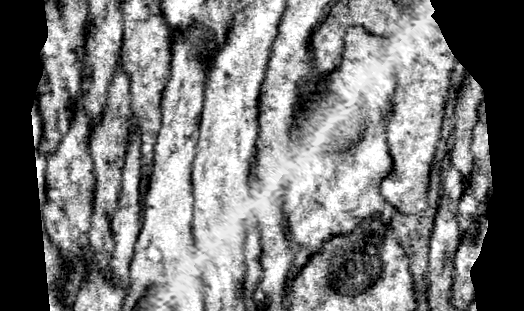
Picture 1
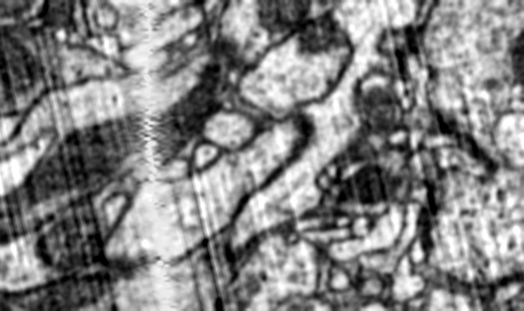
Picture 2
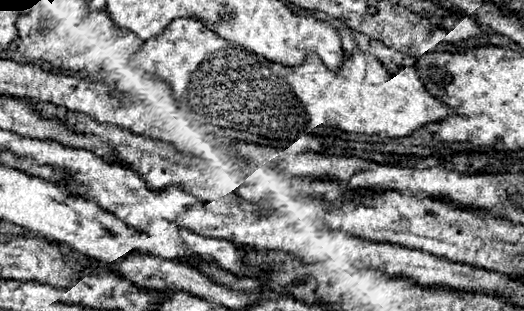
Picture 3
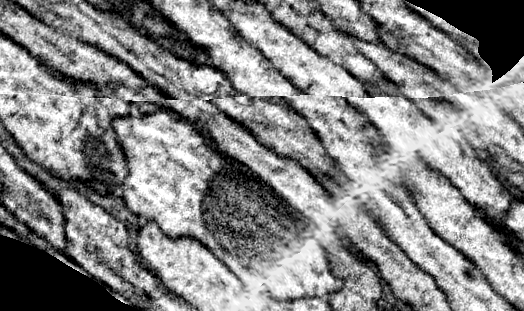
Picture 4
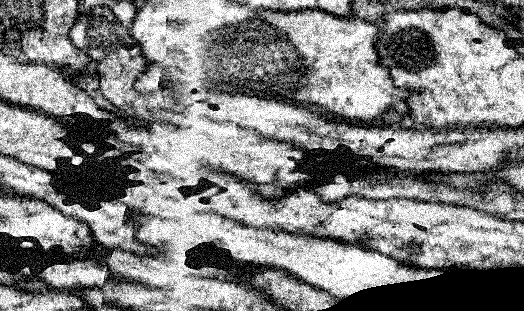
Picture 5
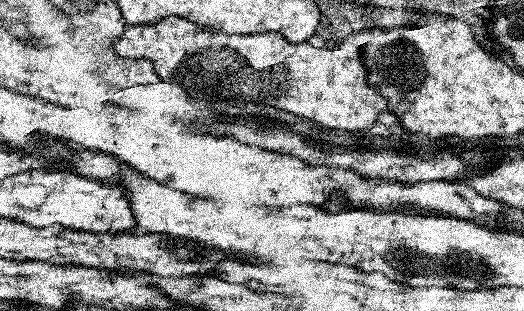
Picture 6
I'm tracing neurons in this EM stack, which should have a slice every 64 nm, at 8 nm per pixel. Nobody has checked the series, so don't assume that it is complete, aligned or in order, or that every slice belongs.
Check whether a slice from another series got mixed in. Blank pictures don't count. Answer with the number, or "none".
2

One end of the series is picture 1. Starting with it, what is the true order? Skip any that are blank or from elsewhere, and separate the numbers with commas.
1, 6, 5, 4, 3

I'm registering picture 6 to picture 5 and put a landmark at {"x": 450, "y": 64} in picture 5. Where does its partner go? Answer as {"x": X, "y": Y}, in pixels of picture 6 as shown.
{"x": 449, "y": 79}

